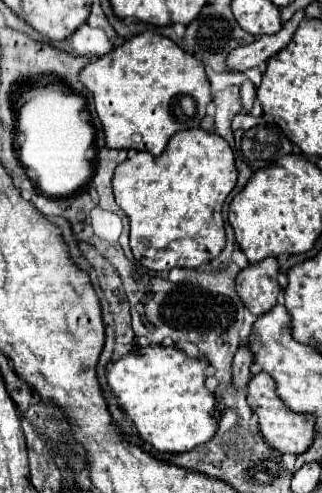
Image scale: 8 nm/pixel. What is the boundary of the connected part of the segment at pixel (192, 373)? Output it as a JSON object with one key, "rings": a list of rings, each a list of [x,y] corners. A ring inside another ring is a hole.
{"rings":[[[148,346],[148,348],[136,348],[118,362],[114,362],[108,368],[108,384],[112,392],[118,396],[124,412],[128,418],[134,422],[138,434],[152,444],[160,452],[188,452],[194,446],[206,444],[210,438],[214,438],[218,420],[214,418],[216,410],[216,396],[210,392],[204,382],[206,382],[206,368],[208,368],[208,358],[206,356],[196,356],[190,358],[184,350],[176,346]]]}

